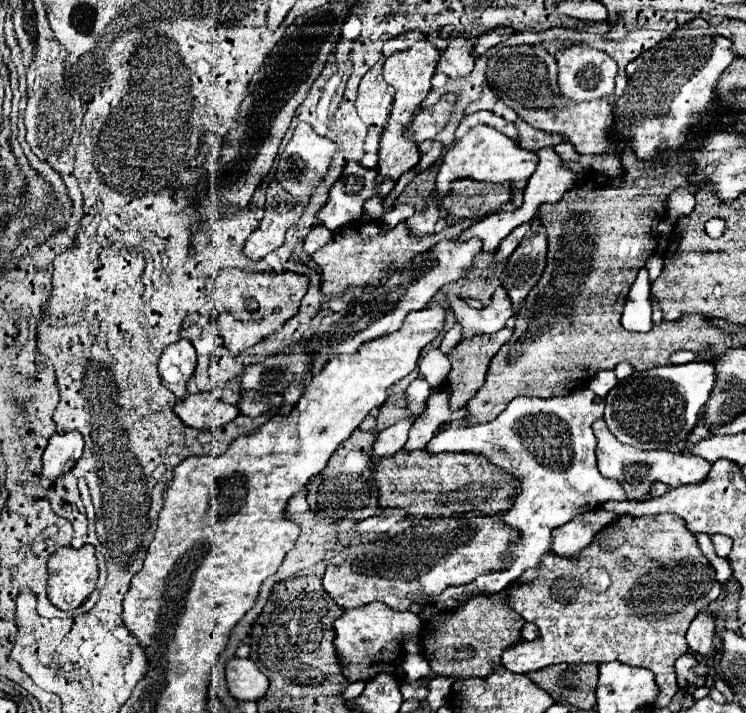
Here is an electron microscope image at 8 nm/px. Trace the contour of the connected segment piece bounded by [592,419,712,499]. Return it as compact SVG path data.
M604 419L594 421L592 425L594 435L598 439L596 457L598 457L598 469L604 477L618 481L624 489L628 499L646 499L650 493L650 485L660 481L668 487L682 487L690 483L702 483L710 471L710 463L698 455L686 455L686 453L672 453L672 451L642 451L632 445L620 443L614 433L610 433Z

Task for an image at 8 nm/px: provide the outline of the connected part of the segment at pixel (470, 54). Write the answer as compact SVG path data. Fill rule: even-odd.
M466 37L452 39L448 47L440 53L436 71L448 77L464 77L474 69L474 45Z

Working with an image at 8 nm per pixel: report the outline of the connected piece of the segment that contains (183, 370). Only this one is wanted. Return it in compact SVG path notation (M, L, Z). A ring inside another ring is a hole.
M180 339L168 345L158 359L158 371L162 385L170 389L178 399L186 393L186 381L196 369L196 351L188 339Z

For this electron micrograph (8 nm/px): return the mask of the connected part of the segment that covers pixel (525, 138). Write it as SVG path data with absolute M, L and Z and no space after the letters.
M522 119L516 121L516 129L520 133L520 147L524 147L528 151L540 151L544 147L554 147L554 145L564 141L560 135L538 131L538 129L534 129L532 125L528 125Z

